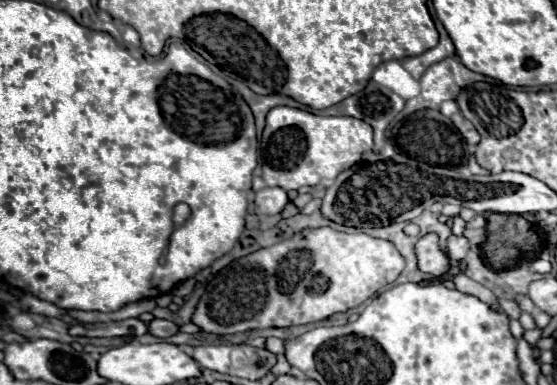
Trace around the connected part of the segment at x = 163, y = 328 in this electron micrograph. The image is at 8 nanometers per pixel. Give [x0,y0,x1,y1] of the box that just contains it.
[149,318,179,338]

